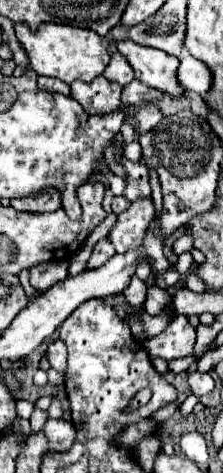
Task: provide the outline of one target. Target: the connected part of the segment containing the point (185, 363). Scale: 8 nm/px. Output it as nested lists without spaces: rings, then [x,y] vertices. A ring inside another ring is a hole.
[[[192,355],[190,357],[184,357],[179,359],[174,359],[174,362],[168,362],[168,370],[174,372],[174,374],[180,374],[180,372],[186,372],[190,364],[194,364],[196,358]]]

